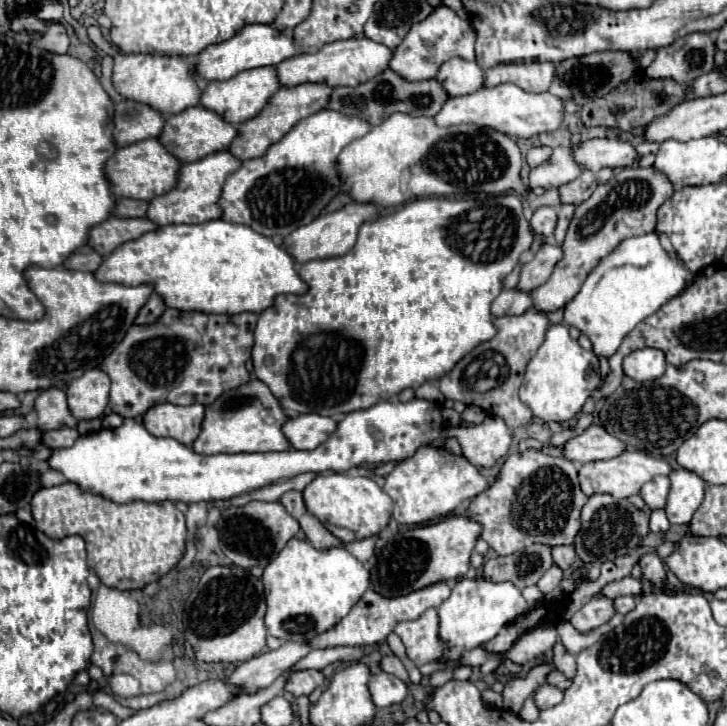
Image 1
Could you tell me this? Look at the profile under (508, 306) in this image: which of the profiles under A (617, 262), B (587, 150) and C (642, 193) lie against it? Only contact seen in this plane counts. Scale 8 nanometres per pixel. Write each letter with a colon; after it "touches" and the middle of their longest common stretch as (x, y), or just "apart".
A: apart
B: apart
C: touches (531, 300)

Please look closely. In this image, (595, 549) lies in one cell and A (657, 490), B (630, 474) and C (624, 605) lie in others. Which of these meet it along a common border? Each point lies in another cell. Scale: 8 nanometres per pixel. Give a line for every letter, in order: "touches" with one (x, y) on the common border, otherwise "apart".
A: touches (644, 502)
B: touches (613, 495)
C: apart

